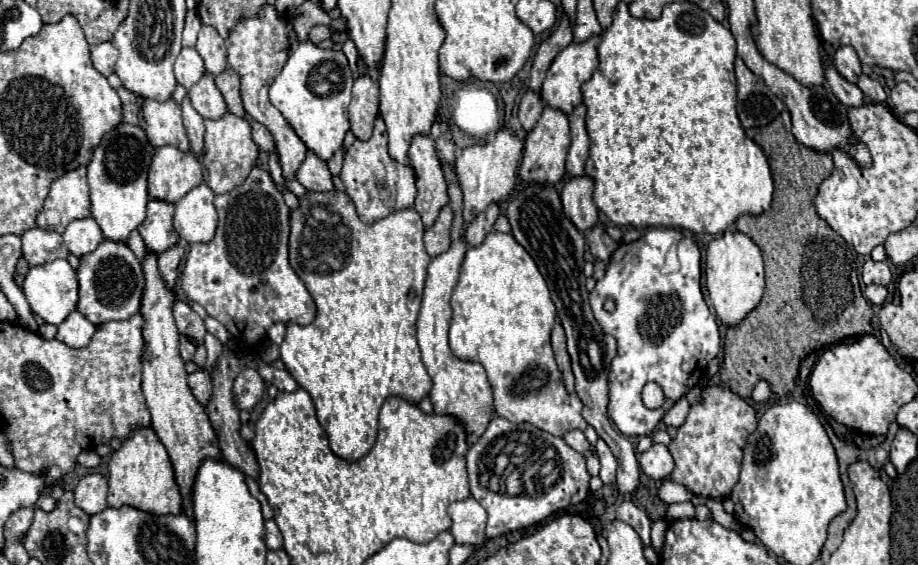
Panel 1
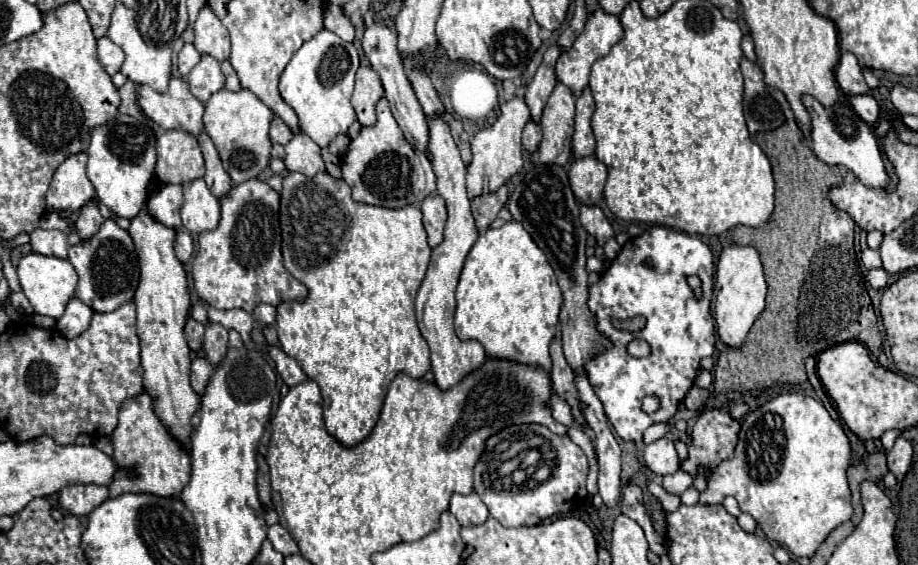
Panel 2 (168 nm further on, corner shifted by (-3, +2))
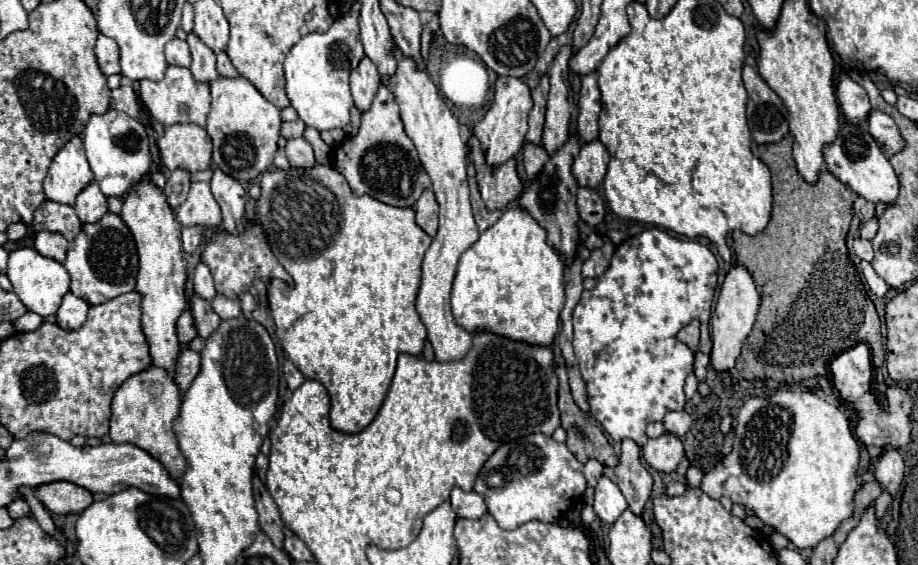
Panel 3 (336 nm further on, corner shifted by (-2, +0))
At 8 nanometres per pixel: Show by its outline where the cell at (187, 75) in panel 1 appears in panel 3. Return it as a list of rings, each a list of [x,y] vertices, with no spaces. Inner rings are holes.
[[[170,39],[166,43],[166,49],[164,49],[164,55],[166,55],[166,61],[170,65],[182,65],[182,67],[190,67],[190,51],[188,51],[188,45],[186,41],[182,39]]]

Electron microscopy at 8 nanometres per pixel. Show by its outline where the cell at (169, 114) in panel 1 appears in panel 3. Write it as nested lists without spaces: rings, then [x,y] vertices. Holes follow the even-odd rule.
[[[168,65],[162,81],[150,81],[150,79],[140,81],[140,99],[150,111],[150,115],[164,127],[174,125],[174,123],[196,123],[204,127],[206,117],[210,113],[212,97],[210,97],[210,85],[196,81],[188,67]]]

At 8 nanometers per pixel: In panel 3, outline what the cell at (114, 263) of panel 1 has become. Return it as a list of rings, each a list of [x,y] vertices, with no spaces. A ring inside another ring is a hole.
[[[108,211],[100,221],[84,223],[80,235],[68,247],[64,267],[70,275],[70,291],[76,297],[86,299],[90,305],[98,305],[128,291],[134,291],[138,273],[138,251],[132,233],[122,217]]]

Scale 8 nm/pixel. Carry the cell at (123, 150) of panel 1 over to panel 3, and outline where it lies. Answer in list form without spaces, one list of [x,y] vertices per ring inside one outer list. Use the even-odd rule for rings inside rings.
[[[108,109],[102,115],[90,115],[90,121],[82,133],[82,141],[84,141],[86,157],[94,173],[94,179],[98,181],[106,197],[110,195],[122,197],[152,167],[150,141],[144,125],[122,111]]]

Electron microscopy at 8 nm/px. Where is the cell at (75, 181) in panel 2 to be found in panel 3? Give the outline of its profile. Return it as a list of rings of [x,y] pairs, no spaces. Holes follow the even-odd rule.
[[[76,135],[54,155],[44,179],[44,193],[50,201],[74,205],[76,195],[92,177],[82,139]]]

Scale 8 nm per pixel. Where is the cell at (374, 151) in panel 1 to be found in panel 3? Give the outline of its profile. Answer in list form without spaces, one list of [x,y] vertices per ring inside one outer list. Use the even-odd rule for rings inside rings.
[[[380,85],[372,107],[362,113],[360,131],[354,137],[346,137],[334,149],[334,169],[346,177],[354,195],[370,195],[394,207],[412,207],[422,191],[432,185],[430,177],[420,167],[416,147],[400,121],[398,103],[386,85]]]

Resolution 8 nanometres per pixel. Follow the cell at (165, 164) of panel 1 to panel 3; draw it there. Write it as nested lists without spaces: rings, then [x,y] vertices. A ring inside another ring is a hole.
[[[194,123],[170,125],[158,139],[162,163],[174,171],[178,167],[192,173],[208,169],[212,161],[212,139],[206,129]]]

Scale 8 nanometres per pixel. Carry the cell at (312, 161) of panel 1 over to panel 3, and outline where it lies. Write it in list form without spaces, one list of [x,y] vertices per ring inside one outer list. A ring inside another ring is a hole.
[[[288,139],[286,147],[284,147],[288,161],[292,167],[302,167],[302,169],[310,169],[316,165],[314,161],[314,151],[312,145],[306,139]]]

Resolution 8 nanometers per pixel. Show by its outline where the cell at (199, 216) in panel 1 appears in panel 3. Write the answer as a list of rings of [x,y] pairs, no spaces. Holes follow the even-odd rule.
[[[202,181],[192,183],[188,199],[178,207],[176,217],[184,227],[186,225],[204,225],[204,227],[220,225],[222,213],[210,191],[210,183],[202,183]]]

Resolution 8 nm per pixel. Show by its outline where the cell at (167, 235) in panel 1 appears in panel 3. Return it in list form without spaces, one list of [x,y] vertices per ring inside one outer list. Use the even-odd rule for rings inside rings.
[[[186,169],[170,171],[164,193],[166,193],[166,199],[172,207],[178,207],[180,203],[186,201],[188,189],[190,189],[190,171],[186,171]]]

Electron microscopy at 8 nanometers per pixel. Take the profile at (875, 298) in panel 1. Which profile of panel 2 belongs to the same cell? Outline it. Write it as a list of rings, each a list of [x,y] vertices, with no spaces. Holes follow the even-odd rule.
[[[871,269],[869,271],[869,275],[867,275],[867,279],[869,279],[869,283],[871,283],[871,287],[873,289],[883,289],[883,287],[887,287],[887,273],[883,271],[883,269]]]

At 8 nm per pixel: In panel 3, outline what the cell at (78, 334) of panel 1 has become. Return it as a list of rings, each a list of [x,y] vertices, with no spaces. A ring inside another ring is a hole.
[[[66,293],[64,299],[62,299],[62,305],[56,313],[58,325],[62,329],[78,329],[86,321],[88,309],[90,309],[90,305],[84,299],[80,299],[72,293]]]

